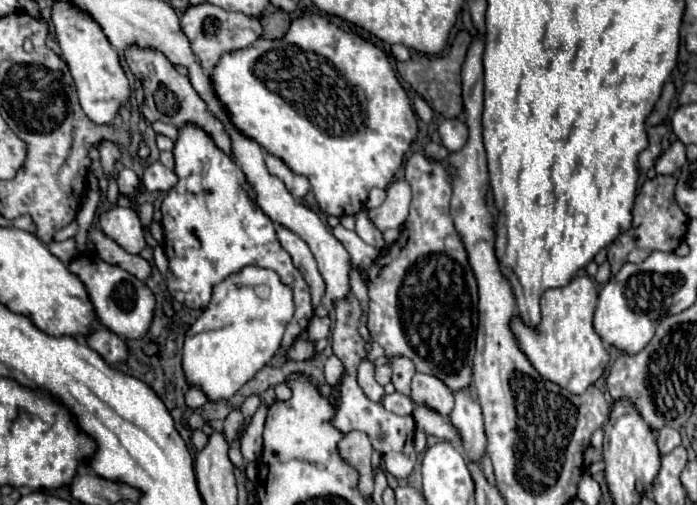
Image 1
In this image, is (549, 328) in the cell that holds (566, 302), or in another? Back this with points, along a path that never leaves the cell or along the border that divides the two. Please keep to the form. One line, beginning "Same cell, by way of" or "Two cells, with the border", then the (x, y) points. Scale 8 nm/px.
Same cell, by way of (553, 312)

